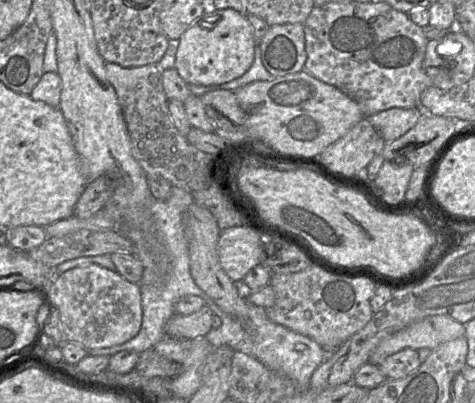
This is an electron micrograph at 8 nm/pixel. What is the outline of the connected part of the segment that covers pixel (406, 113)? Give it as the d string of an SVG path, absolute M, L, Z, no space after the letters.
M393 107L369 116L372 125L377 129L386 143L390 143L409 131L423 116L420 107Z

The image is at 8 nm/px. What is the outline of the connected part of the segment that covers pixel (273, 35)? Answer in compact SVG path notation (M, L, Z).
M304 25L269 26L260 42L260 50L263 65L273 77L304 70L307 59Z

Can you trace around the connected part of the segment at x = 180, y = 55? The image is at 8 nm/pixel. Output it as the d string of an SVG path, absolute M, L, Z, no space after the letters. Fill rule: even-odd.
M208 8L206 12L196 20L179 38L179 45L176 52L175 58L175 68L178 71L181 78L187 83L191 85L203 85L203 86L212 86L212 85L219 85L230 82L236 78L242 76L252 65L254 60L254 46L255 46L255 39L253 36L253 28L249 21L246 18L246 14L244 12L238 12L232 8L226 9L215 9L215 8Z

